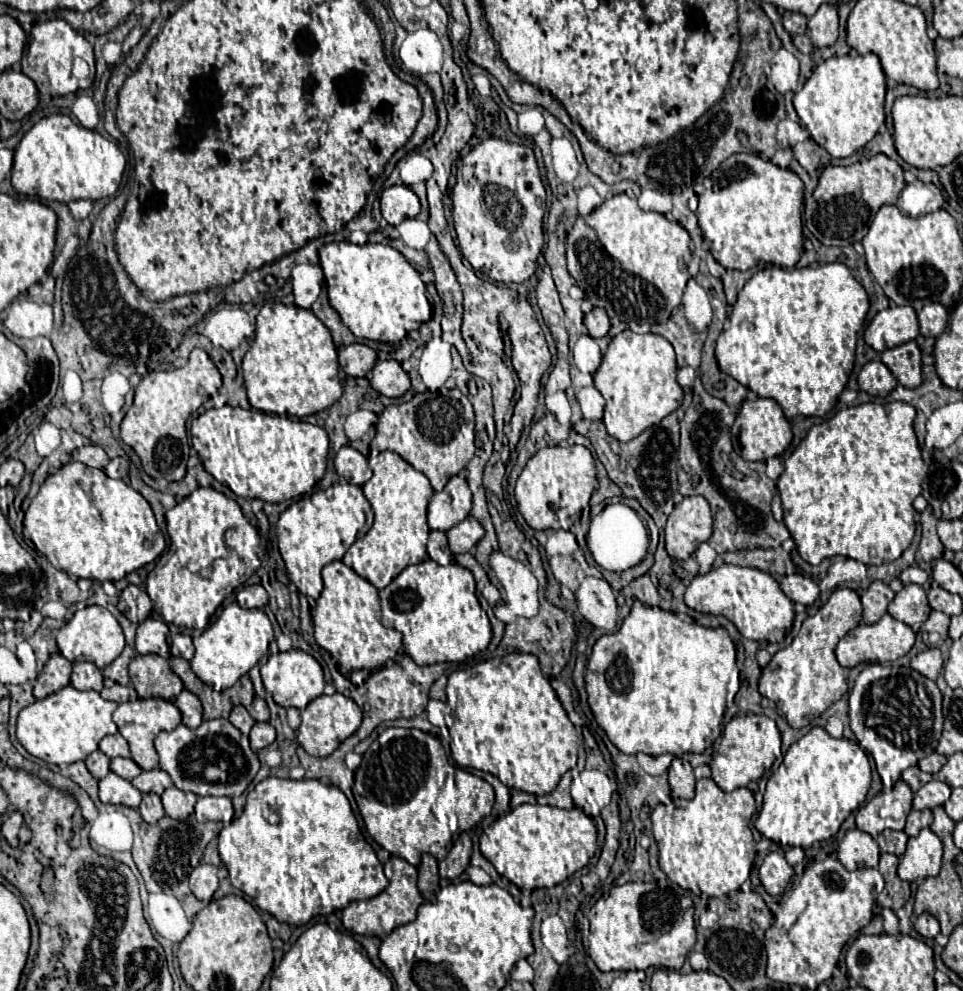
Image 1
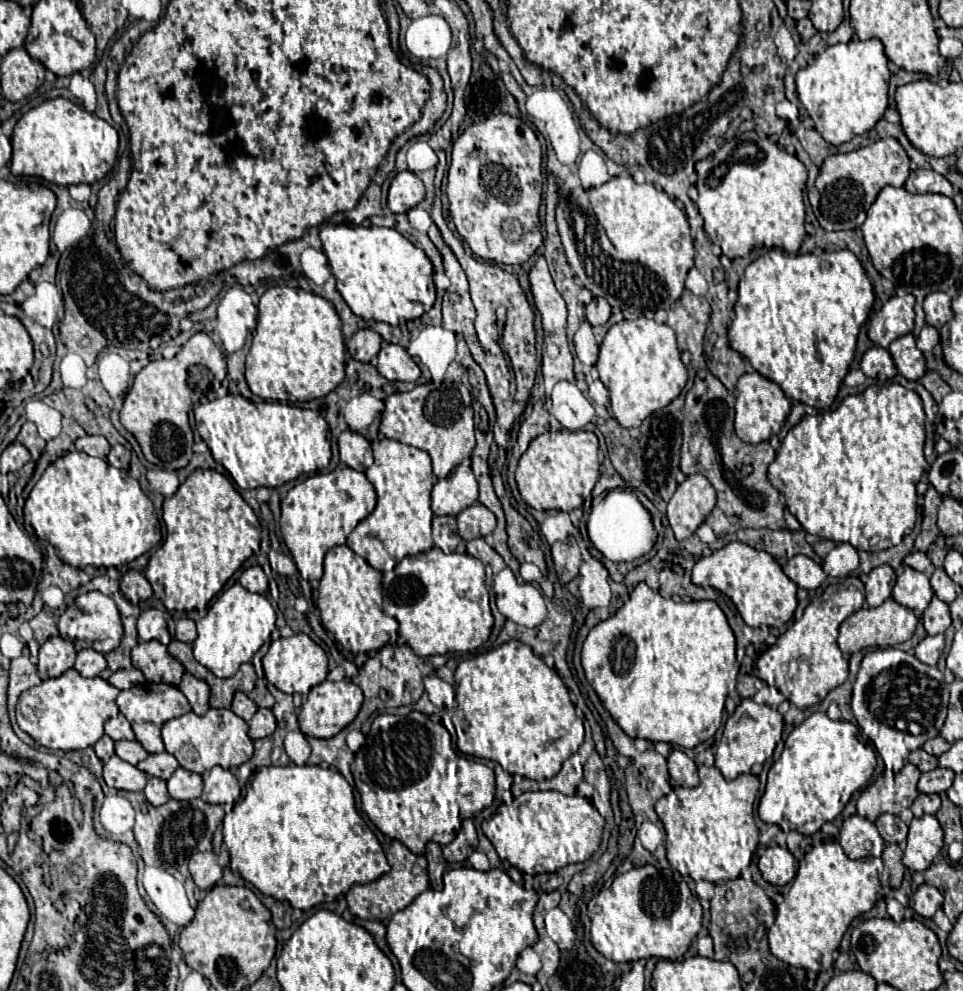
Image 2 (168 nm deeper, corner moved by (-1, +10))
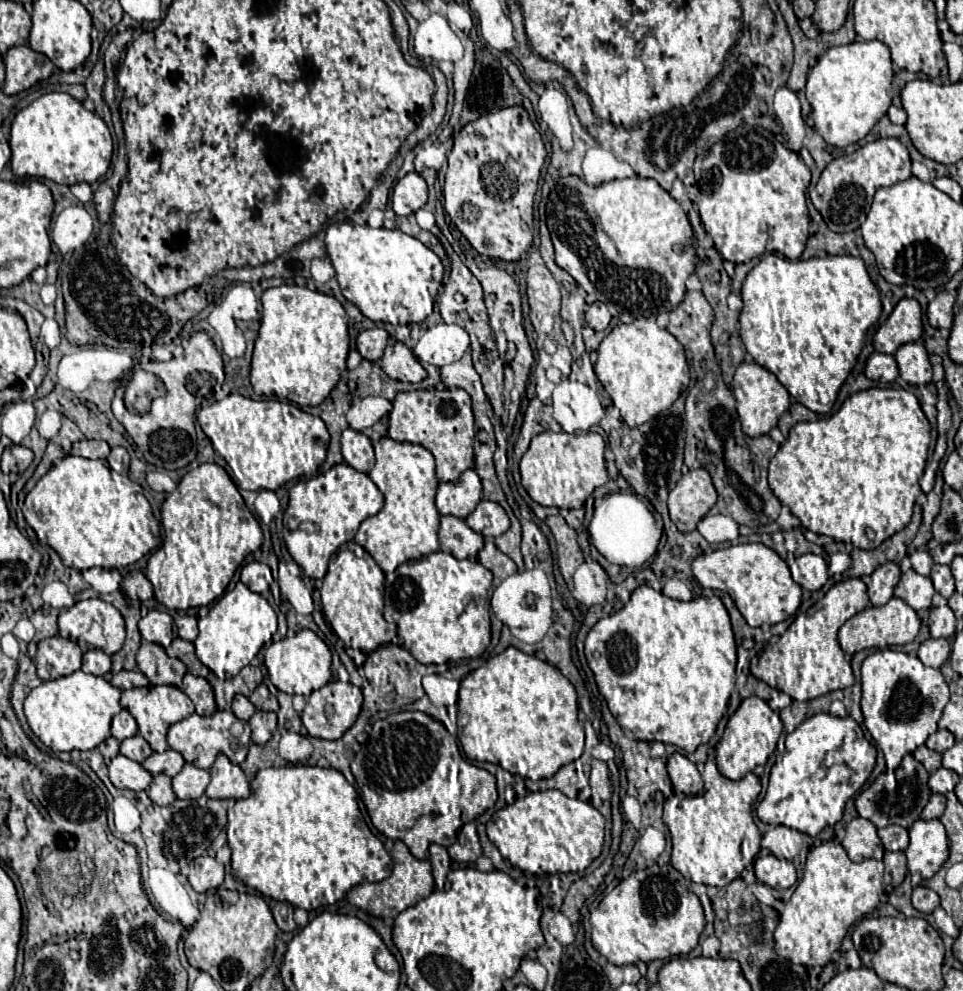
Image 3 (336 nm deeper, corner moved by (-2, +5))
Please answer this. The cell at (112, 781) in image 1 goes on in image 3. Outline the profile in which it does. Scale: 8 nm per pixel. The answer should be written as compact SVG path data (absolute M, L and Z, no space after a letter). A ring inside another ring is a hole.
M117 755L109 763L109 779L119 789L145 791L151 785L153 775L147 769L143 769L141 763L131 761L125 755Z

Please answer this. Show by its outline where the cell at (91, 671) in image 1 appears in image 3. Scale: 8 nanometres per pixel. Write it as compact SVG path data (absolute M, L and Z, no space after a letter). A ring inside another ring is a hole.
M91 649L83 655L83 667L81 669L85 673L91 673L91 675L105 675L111 671L111 657L101 649Z

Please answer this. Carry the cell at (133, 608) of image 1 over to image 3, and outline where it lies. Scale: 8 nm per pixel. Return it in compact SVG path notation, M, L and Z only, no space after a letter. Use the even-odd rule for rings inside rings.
M131 571L123 577L123 589L129 595L129 599L147 601L153 597L153 587L149 579L143 575L143 571Z

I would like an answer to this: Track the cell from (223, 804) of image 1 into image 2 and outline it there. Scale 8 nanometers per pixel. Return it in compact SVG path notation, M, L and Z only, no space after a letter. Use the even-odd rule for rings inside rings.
M214 766L204 774L204 792L200 798L210 804L234 804L240 798L240 784L230 770Z

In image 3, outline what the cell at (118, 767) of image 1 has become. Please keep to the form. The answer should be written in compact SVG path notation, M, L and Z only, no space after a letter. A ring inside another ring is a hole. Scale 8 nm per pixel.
M133 735L133 737L121 741L121 753L137 763L143 763L153 753L153 749L141 735Z

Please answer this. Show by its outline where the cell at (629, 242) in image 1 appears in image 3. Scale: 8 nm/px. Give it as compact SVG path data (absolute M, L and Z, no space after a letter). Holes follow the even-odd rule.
M565 175L549 193L547 227L555 247L555 263L597 301L635 319L655 319L661 311L671 311L679 305L685 295L685 281L695 271L697 253L689 219L681 205L655 179L633 177L587 185L577 175Z

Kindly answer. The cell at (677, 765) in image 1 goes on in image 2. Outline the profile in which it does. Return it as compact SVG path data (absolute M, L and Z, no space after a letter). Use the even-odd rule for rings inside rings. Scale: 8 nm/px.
M672 750L668 756L668 772L678 786L698 786L698 770L692 758L682 750Z

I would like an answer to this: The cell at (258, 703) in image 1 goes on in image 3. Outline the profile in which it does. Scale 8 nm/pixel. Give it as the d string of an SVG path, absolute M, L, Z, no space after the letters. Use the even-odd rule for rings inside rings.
M261 683L251 695L249 695L249 701L255 705L257 709L261 711L279 711L279 703L267 689L265 683Z

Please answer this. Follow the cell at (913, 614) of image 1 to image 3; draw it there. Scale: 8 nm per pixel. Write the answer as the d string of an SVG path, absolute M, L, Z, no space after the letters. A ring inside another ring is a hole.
M913 569L903 573L897 587L895 587L895 597L903 599L915 611L929 609L933 593L935 593L935 589L933 589L931 579L915 573Z

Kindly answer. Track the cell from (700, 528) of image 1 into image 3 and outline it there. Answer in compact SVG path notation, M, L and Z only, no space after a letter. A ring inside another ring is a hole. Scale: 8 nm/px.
M705 467L687 471L669 493L669 515L679 531L687 533L697 527L705 513L715 505L717 491Z

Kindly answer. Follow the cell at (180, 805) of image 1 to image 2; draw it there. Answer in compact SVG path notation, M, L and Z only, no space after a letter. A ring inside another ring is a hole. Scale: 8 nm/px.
M178 768L166 784L170 798L174 800L192 800L202 794L202 776L188 772L184 768Z

